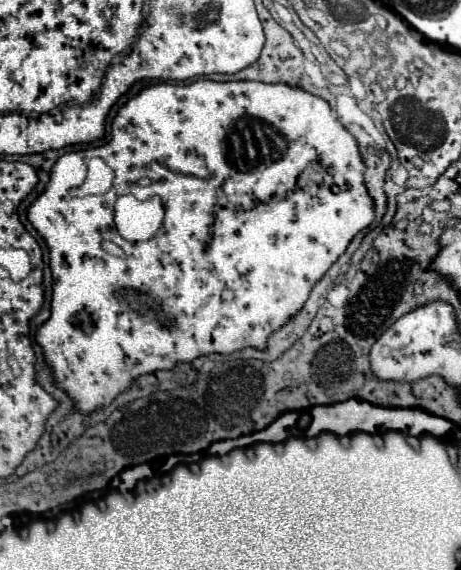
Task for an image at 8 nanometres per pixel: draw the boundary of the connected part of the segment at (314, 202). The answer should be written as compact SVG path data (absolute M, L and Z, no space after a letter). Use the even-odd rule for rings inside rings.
M197 80L187 86L175 84L157 84L145 88L139 96L131 98L115 116L111 124L111 140L101 148L91 148L63 154L51 170L51 180L47 190L31 204L29 220L35 230L45 238L51 256L51 272L53 280L53 300L51 300L51 318L39 328L37 342L45 352L45 360L51 368L55 368L55 382L63 388L73 400L79 412L93 412L95 408L107 406L115 400L117 394L125 392L131 382L155 370L171 370L179 362L193 362L197 356L221 352L231 354L235 350L255 346L265 348L271 332L281 328L295 316L315 282L331 268L331 264L345 252L351 238L367 228L373 218L373 202L363 186L363 158L359 154L355 138L339 124L339 120L331 114L329 104L323 98L317 98L305 90L291 90L291 86L283 84L263 84L263 82L213 82L213 80ZM87 158L103 158L107 166L115 172L115 184L109 192L101 196L71 196L71 188L83 184L85 180L85 160ZM149 178L153 182L153 194L161 196L165 206L165 220L161 230L153 238L144 242L129 242L119 236L113 222L113 204L121 194L129 194L129 184Z

